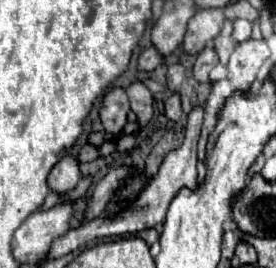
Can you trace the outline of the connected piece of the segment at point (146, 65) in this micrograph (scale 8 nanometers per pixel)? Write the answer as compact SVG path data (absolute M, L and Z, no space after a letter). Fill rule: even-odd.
M149 47L143 51L143 55L139 55L139 69L153 71L159 65L163 65L163 57L159 55L159 51L155 47Z

